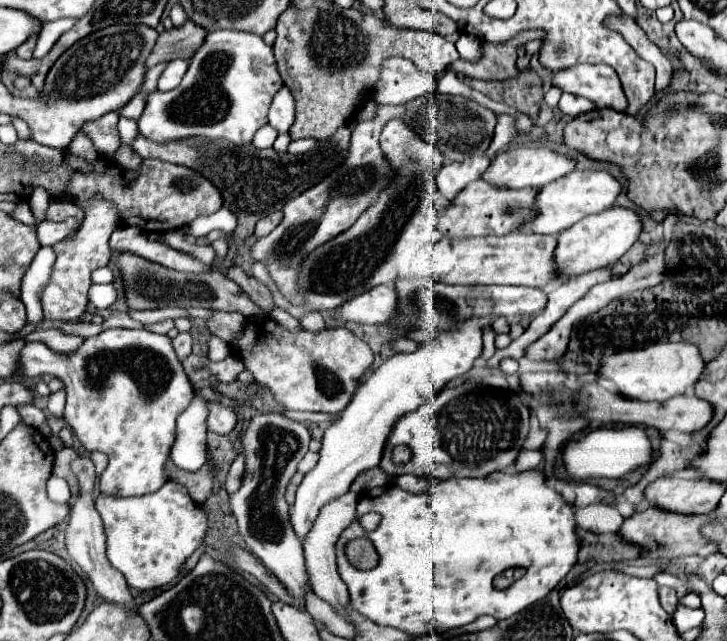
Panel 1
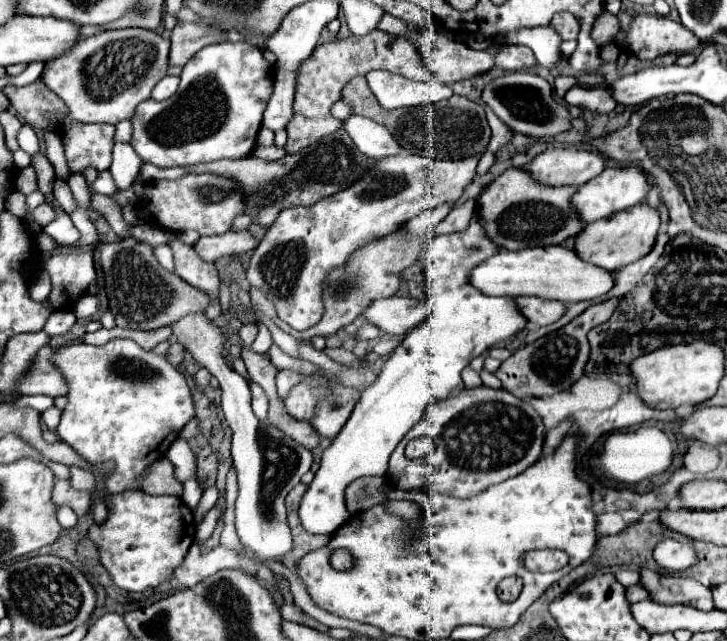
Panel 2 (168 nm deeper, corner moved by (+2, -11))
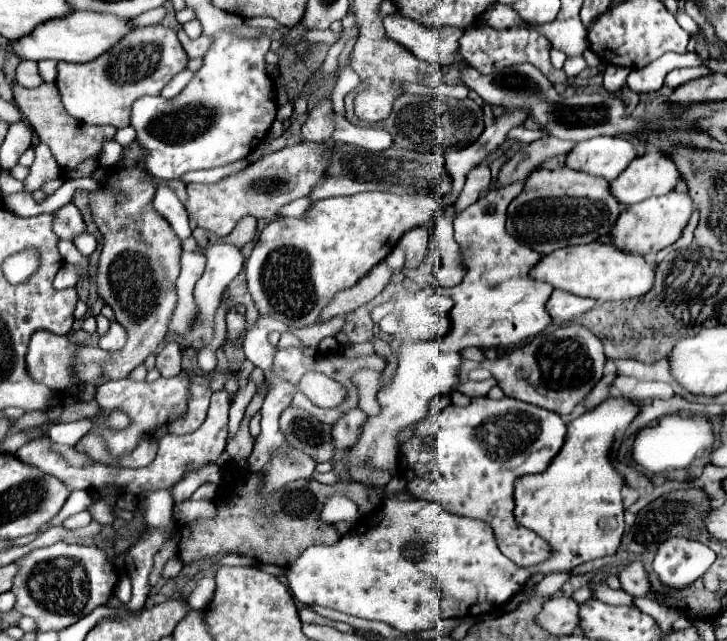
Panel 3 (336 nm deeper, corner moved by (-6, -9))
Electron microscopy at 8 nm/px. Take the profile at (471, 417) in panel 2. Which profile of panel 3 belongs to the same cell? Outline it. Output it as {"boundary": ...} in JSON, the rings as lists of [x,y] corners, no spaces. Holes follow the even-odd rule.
{"boundary":[[[476,397],[468,407],[448,405],[436,417],[430,417],[424,423],[420,423],[416,437],[404,443],[400,449],[398,475],[406,481],[408,491],[416,499],[428,499],[438,503],[448,513],[456,513],[462,517],[472,517],[488,523],[494,529],[500,551],[516,565],[528,567],[548,559],[550,549],[542,537],[522,527],[514,519],[514,483],[524,475],[544,473],[552,463],[552,459],[556,457],[556,453],[560,453],[564,445],[564,437],[566,437],[566,423],[562,421],[560,415],[548,409],[540,409],[536,405],[528,405],[522,401],[512,401],[508,397],[500,401],[492,401],[488,397]],[[428,435],[435,437],[432,447],[426,447],[424,443],[424,437]]]}

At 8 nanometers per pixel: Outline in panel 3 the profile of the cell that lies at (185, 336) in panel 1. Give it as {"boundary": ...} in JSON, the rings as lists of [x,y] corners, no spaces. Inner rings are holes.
{"boundary":[[[168,343],[156,357],[156,369],[162,377],[176,377],[180,373],[180,357],[182,351],[176,343]]]}

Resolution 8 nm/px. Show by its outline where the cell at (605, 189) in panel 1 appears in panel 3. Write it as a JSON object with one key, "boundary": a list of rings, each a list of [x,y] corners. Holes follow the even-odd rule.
{"boundary":[[[648,151],[636,157],[628,169],[610,183],[612,195],[632,205],[648,197],[670,193],[680,179],[680,171],[664,151]]]}

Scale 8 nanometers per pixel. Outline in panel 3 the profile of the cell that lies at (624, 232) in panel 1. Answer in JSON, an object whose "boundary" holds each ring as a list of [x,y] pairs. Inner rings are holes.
{"boundary":[[[670,191],[662,197],[650,197],[632,205],[626,213],[618,217],[610,235],[612,241],[616,241],[616,245],[620,245],[622,249],[636,249],[636,253],[646,253],[652,257],[680,239],[692,213],[694,213],[694,203],[688,191]]]}

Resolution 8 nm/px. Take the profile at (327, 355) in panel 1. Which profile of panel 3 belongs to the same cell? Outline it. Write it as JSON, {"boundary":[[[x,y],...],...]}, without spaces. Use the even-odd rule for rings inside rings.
{"boundary":[[[352,409],[352,411],[348,411],[348,413],[332,427],[332,439],[334,439],[336,449],[342,449],[342,451],[350,449],[350,447],[358,441],[360,431],[362,431],[366,419],[368,419],[368,417],[364,415],[362,409]]]}

